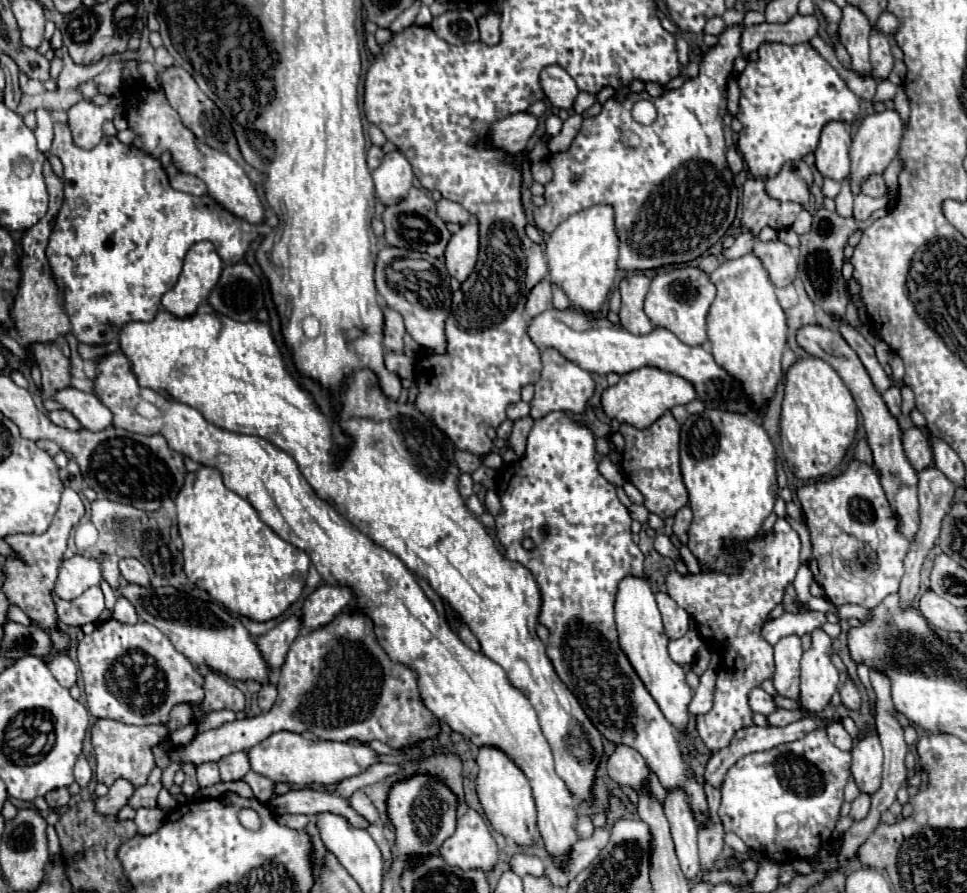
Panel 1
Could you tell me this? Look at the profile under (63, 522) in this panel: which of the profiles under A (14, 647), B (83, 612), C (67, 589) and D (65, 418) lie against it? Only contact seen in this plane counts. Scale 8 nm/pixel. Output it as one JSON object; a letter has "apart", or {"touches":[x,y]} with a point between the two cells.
{"A":{"touches":[48,633]},"B":{"touches":[54,604]},"C":{"touches":[57,572]},"D":"apart"}

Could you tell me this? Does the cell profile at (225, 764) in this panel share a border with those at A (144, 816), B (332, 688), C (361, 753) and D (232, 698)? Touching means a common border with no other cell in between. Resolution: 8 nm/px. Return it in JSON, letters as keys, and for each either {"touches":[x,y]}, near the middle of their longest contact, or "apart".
{"A":"apart","B":{"touches":[233,752]},"C":{"touches":[248,761]},"D":"apart"}

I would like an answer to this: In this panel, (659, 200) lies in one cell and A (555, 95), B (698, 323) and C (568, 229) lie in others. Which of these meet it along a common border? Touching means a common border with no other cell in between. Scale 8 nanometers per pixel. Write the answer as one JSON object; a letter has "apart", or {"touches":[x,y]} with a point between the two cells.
{"A":"apart","B":{"touches":[673,264]},"C":{"touches":[614,226]}}

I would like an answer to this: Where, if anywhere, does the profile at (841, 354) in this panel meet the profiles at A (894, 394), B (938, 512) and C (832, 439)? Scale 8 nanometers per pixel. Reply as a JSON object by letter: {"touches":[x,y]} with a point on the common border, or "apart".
{"A":{"touches":[888,408]},"B":{"touches":[918,506]},"C":{"touches":[840,378]}}

